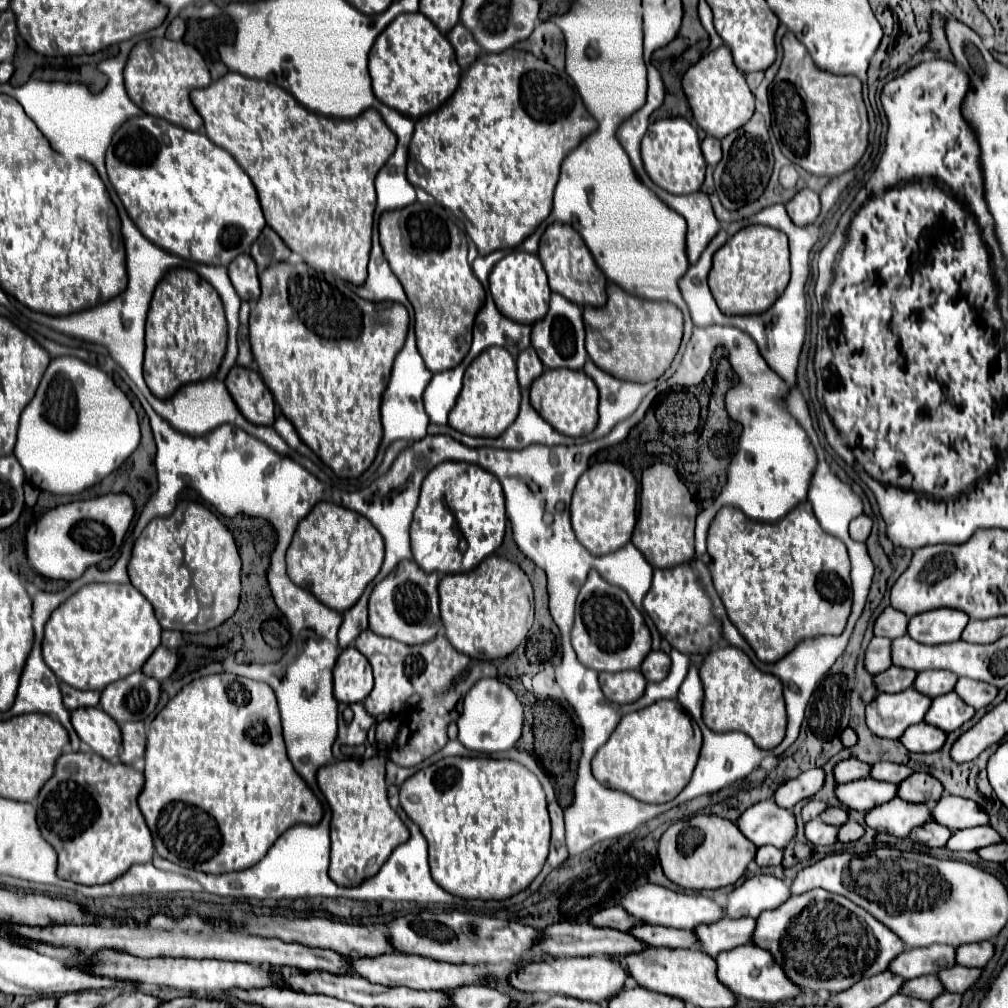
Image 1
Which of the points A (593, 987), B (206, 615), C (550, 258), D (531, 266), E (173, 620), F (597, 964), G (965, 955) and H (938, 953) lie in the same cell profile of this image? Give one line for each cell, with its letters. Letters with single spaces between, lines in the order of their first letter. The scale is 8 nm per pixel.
A F
B E
C
D
G
H

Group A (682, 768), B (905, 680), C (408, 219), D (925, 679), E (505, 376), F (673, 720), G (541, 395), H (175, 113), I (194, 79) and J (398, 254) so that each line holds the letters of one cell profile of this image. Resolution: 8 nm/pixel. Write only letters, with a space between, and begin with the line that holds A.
A F
B
C J
D
E
G
H I

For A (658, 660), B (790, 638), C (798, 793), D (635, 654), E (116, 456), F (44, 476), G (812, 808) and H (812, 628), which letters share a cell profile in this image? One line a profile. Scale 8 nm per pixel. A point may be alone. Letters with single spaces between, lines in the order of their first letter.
A
B H
C
D
E F
G

